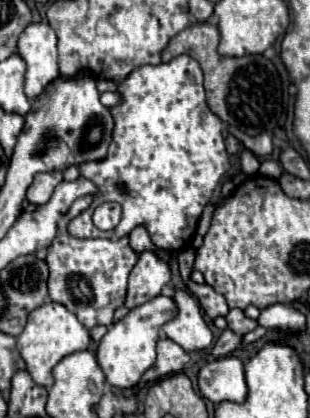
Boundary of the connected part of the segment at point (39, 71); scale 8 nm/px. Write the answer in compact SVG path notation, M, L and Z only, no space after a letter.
M40 22L40 24L30 24L26 26L26 30L22 32L22 36L18 38L18 52L22 54L22 58L28 64L26 70L26 82L24 82L24 92L28 96L28 100L36 100L42 92L42 88L46 88L46 84L50 84L50 80L54 80L54 76L58 76L58 50L56 50L56 34L50 28L50 24Z

